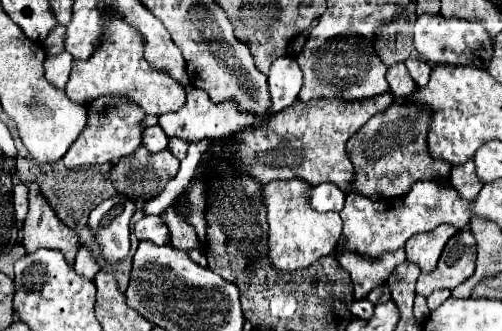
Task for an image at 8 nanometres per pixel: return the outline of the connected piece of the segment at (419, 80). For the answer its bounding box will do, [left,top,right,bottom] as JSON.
[405,59,431,87]

